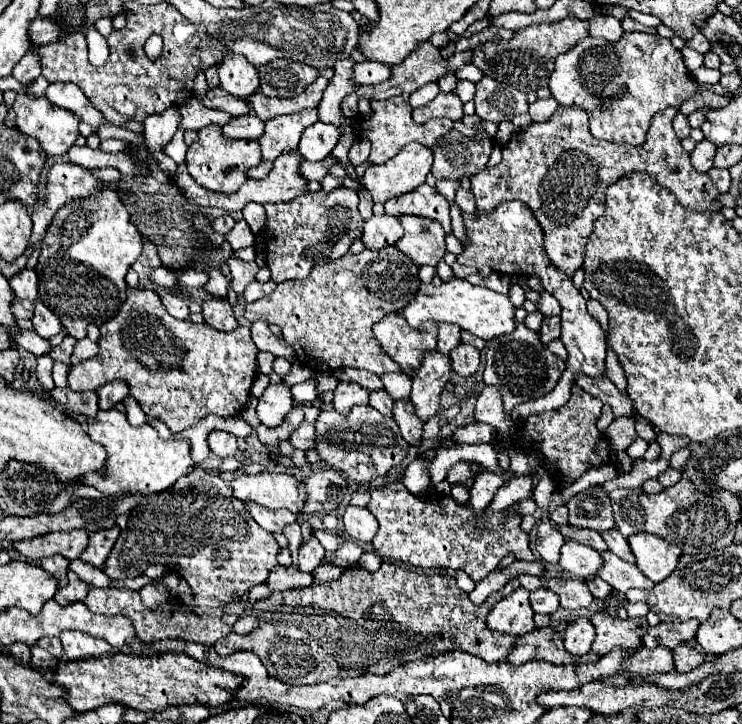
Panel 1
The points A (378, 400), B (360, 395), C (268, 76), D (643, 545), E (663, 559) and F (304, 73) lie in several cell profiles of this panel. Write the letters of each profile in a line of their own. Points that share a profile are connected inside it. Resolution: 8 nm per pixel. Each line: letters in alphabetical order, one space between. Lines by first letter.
A
B
C F
D E

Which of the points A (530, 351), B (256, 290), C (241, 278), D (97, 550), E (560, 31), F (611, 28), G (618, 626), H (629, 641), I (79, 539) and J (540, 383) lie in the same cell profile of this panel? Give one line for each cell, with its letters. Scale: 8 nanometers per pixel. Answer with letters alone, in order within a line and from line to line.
A J
B
C
D
E
F
G H
I

